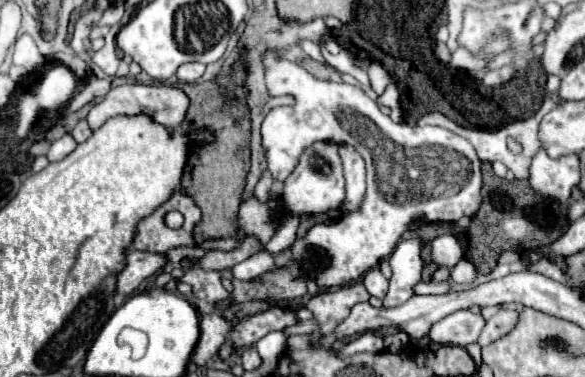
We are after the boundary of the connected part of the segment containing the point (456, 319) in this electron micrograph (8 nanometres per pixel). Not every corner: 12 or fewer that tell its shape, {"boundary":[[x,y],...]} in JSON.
{"boundary":[[469,310],[449,314],[431,328],[435,344],[477,342],[485,318]]}

